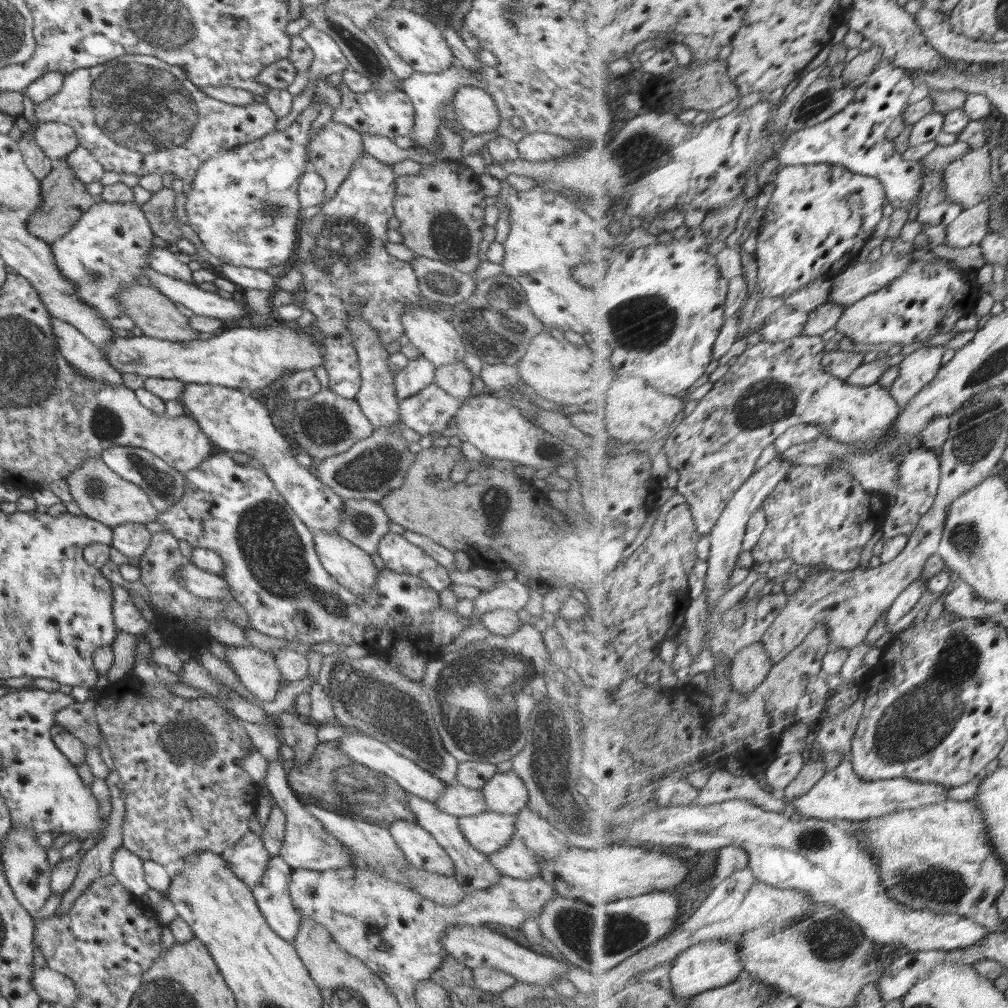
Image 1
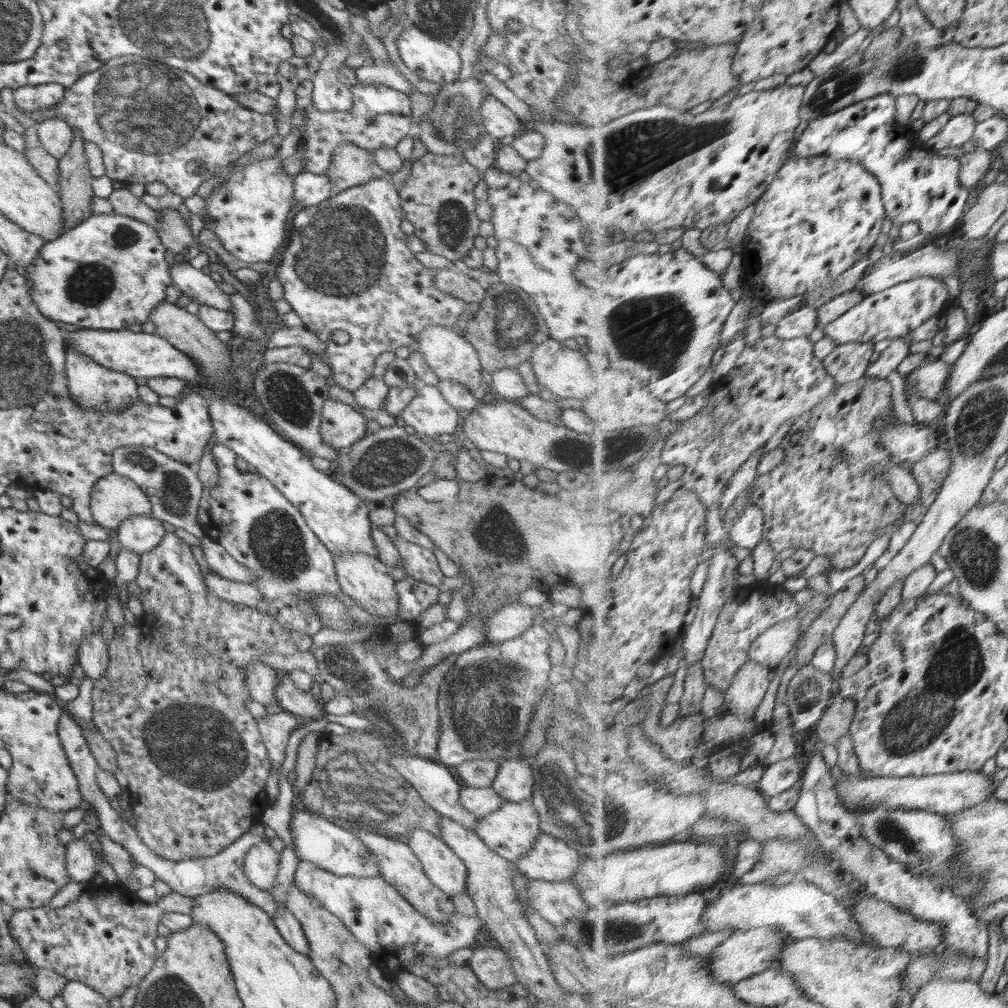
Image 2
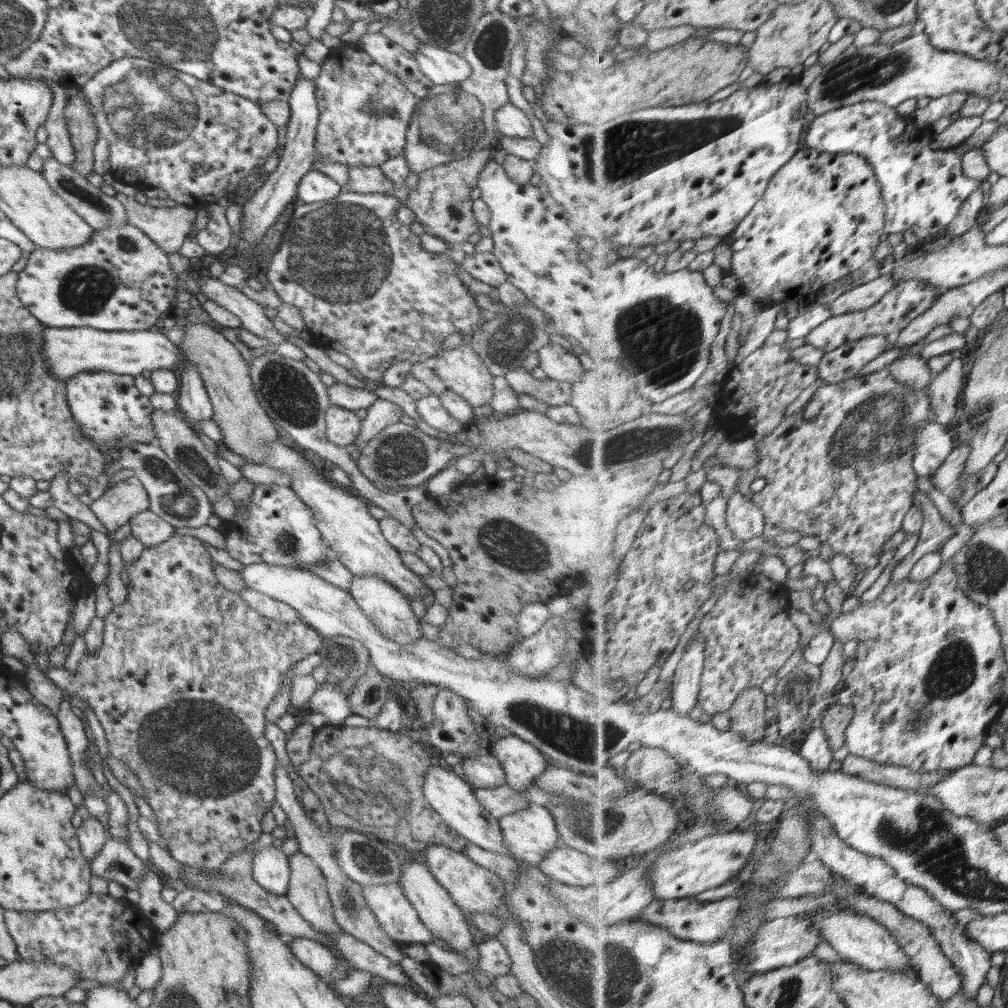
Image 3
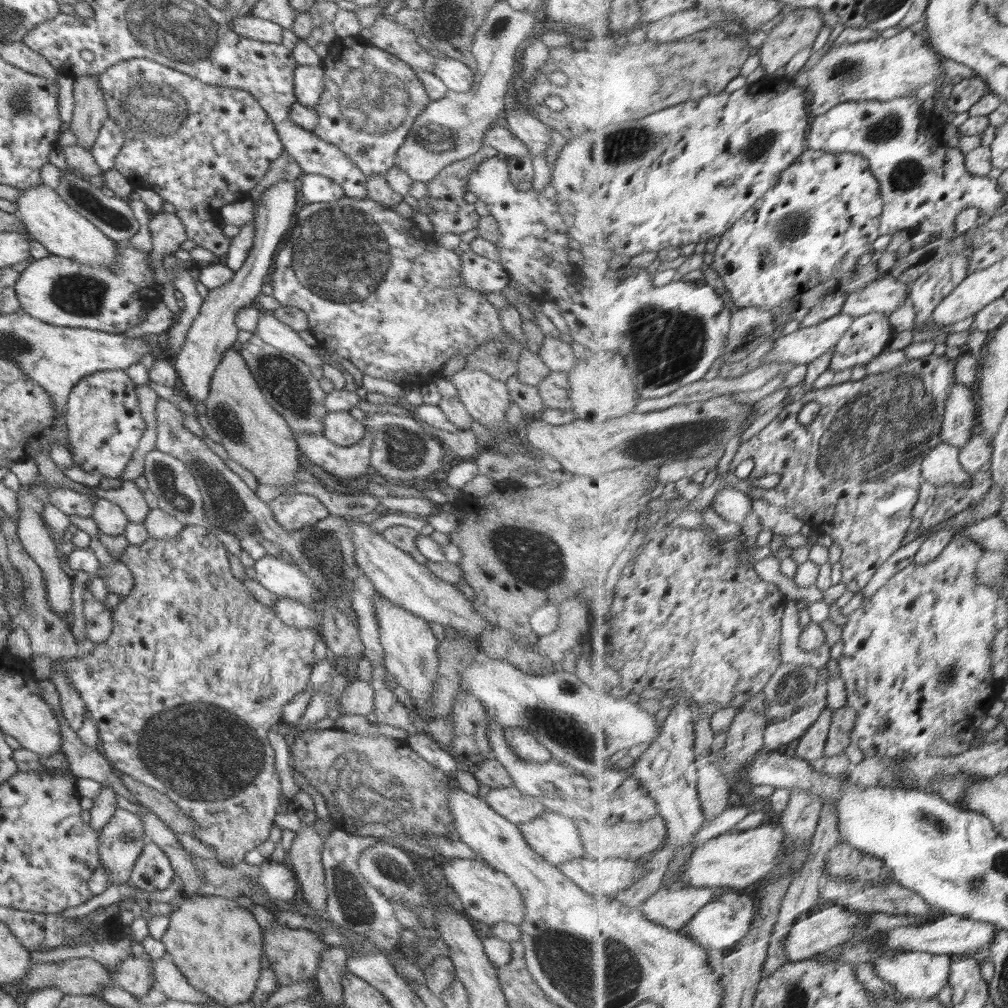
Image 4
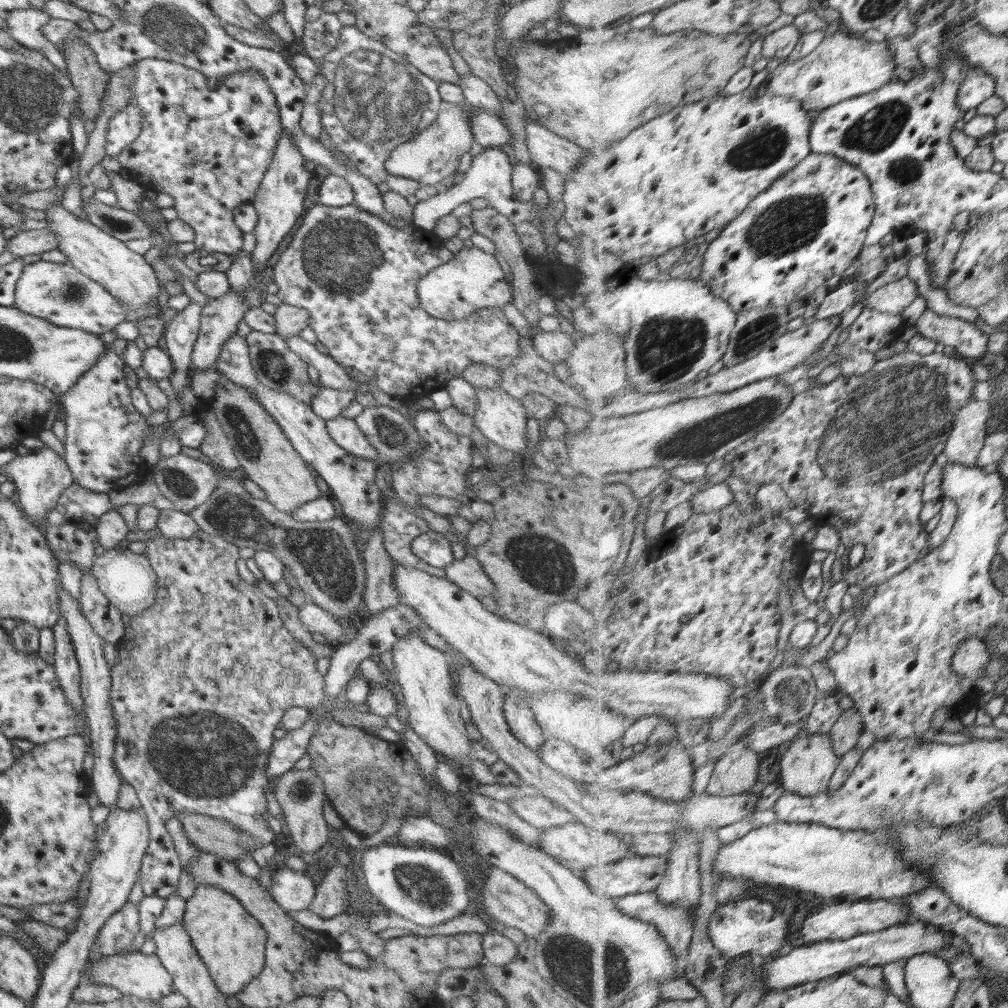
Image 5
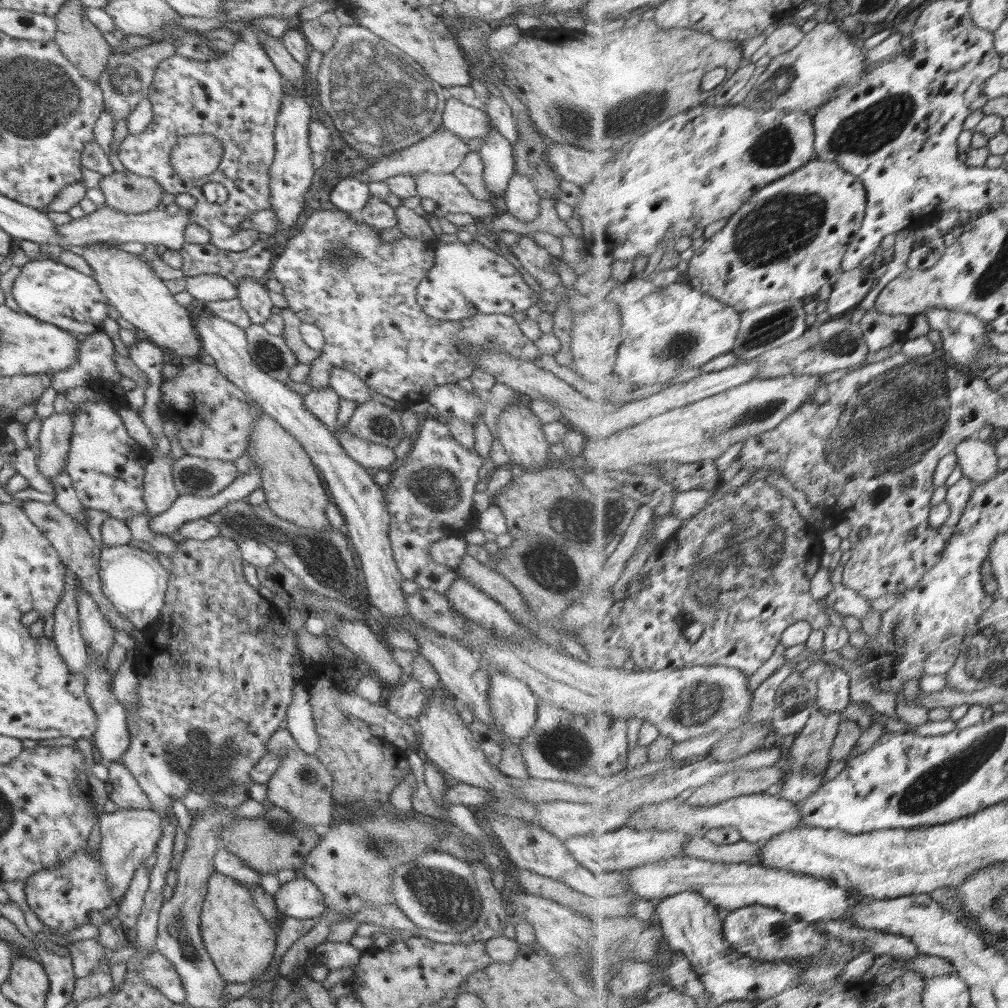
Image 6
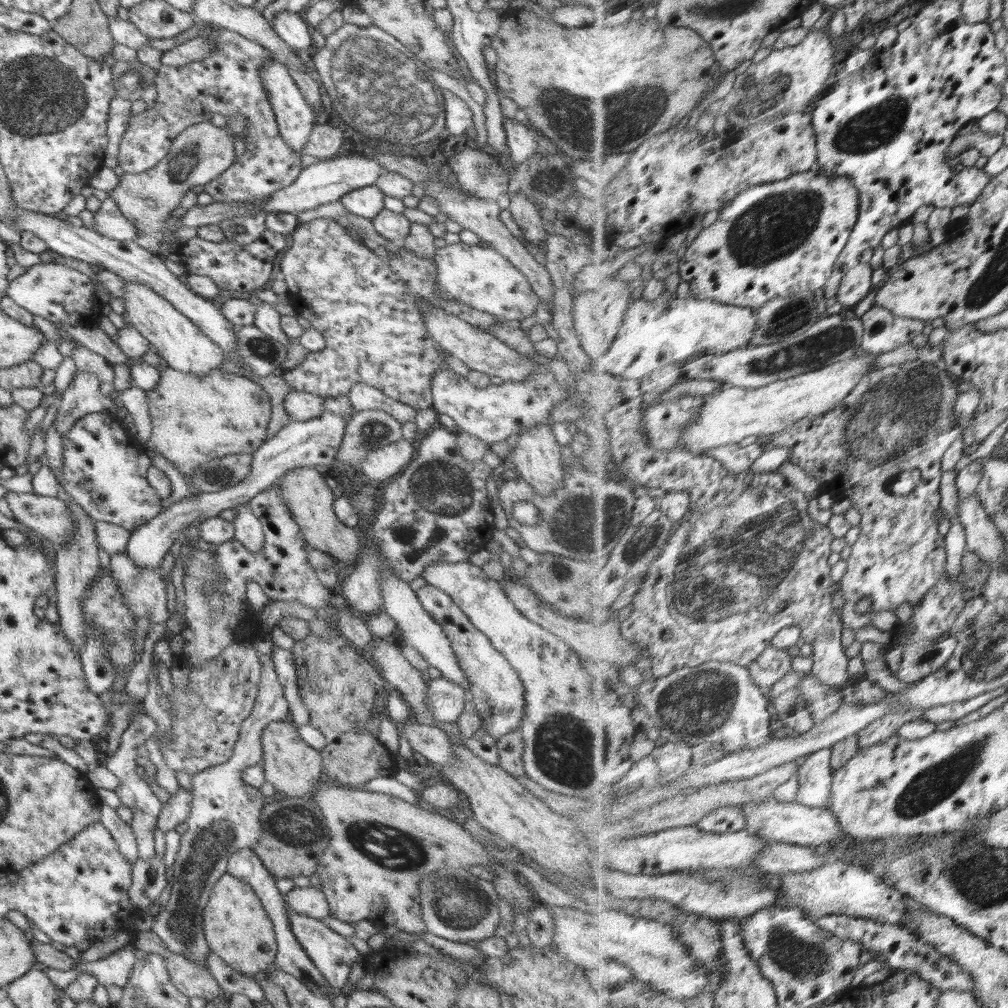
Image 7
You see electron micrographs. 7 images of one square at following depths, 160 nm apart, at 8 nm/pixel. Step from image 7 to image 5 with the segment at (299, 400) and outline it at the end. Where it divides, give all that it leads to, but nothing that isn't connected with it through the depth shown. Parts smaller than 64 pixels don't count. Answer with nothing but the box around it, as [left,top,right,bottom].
[311,387,354,421]

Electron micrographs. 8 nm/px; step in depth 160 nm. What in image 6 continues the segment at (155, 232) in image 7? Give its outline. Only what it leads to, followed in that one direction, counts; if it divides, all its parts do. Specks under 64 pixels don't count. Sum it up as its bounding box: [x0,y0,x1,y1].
[99,134,224,214]

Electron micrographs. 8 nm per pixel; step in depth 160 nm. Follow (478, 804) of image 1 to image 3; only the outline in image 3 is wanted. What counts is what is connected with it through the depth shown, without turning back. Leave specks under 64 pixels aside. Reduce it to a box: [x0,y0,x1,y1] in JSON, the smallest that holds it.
[473,783,529,819]

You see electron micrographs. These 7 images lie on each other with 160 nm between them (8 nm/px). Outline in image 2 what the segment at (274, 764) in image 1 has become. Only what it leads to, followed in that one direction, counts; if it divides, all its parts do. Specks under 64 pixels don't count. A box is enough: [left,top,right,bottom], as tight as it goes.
[289,809,379,878]

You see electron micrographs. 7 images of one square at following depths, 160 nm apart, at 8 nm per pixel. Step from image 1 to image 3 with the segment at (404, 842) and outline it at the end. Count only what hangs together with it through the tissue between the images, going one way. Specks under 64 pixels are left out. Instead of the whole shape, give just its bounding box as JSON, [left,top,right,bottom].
[426,844,505,914]

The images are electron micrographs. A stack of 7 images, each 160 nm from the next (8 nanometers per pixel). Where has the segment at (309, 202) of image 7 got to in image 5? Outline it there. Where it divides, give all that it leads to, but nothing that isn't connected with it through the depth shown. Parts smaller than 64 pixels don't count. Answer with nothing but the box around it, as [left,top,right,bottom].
[384,102,478,187]

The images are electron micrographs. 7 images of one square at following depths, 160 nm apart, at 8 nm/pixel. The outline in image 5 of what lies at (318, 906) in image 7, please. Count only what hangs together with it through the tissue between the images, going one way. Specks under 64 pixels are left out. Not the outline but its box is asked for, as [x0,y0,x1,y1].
[270,867,316,912]

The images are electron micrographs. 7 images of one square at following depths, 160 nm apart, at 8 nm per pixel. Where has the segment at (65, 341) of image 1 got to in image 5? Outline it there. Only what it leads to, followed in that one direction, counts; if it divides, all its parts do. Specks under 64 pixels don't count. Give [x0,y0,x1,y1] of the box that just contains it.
[60,350,148,493]

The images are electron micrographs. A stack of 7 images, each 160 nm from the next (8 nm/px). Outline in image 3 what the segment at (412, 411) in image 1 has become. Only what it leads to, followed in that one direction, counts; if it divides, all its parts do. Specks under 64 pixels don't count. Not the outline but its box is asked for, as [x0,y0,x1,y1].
[415,394,466,435]

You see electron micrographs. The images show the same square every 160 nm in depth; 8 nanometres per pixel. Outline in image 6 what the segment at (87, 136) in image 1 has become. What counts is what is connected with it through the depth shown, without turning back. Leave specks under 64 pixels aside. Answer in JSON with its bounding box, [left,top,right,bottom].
[117,16,290,252]

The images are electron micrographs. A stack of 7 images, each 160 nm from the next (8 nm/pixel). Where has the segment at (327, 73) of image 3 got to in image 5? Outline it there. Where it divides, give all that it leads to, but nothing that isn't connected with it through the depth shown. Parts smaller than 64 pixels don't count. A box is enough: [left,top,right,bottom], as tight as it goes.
[317,26,442,184]

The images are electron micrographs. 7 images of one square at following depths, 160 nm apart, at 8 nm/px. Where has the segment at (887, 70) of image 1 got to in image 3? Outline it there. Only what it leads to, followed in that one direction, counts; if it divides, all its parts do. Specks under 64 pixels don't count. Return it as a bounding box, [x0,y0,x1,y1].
[805,101,987,238]

